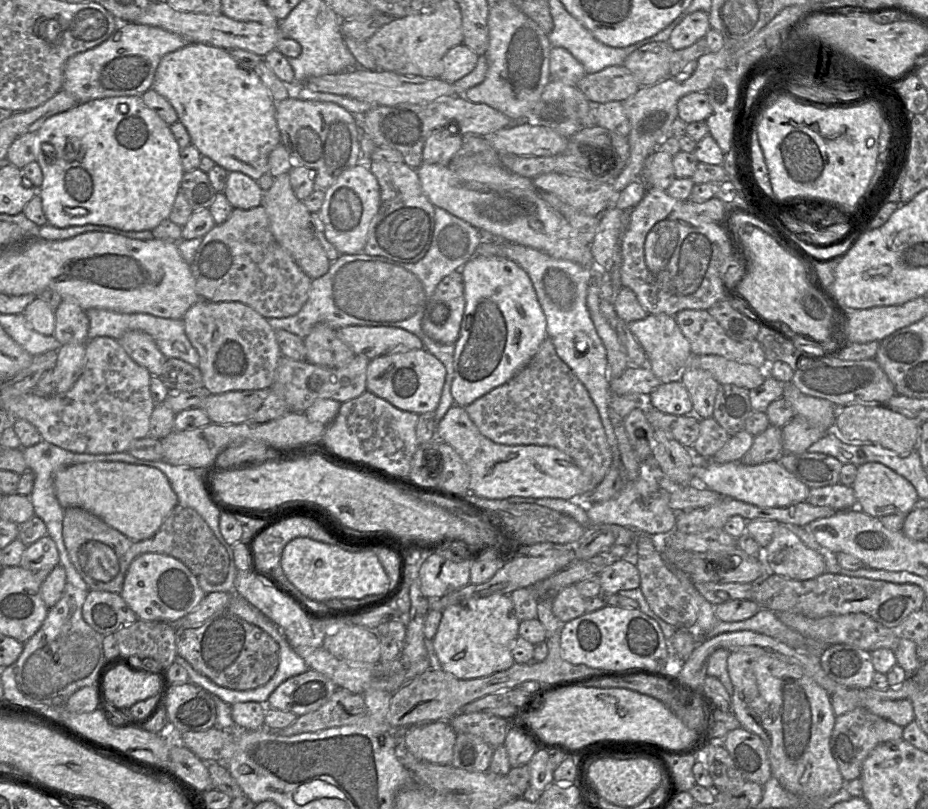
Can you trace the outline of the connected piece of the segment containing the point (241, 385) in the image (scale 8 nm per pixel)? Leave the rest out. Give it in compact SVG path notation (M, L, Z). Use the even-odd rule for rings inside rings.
M200 299L183 317L185 333L199 354L203 388L211 394L270 388L282 354L268 320L239 301Z

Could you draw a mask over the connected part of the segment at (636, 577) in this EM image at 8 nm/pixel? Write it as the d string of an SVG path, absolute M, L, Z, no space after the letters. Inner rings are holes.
M616 560L599 574L601 595L618 594L621 590L640 587L640 574L635 565L626 560Z

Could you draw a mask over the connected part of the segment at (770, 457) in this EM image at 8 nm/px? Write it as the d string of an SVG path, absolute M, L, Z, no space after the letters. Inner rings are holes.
M770 425L764 432L754 437L751 448L740 462L758 465L775 461L782 453L782 428Z

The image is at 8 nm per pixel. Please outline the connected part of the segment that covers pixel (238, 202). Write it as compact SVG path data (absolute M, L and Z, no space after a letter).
M237 171L229 172L223 193L233 208L243 210L260 206L264 194L257 181Z

